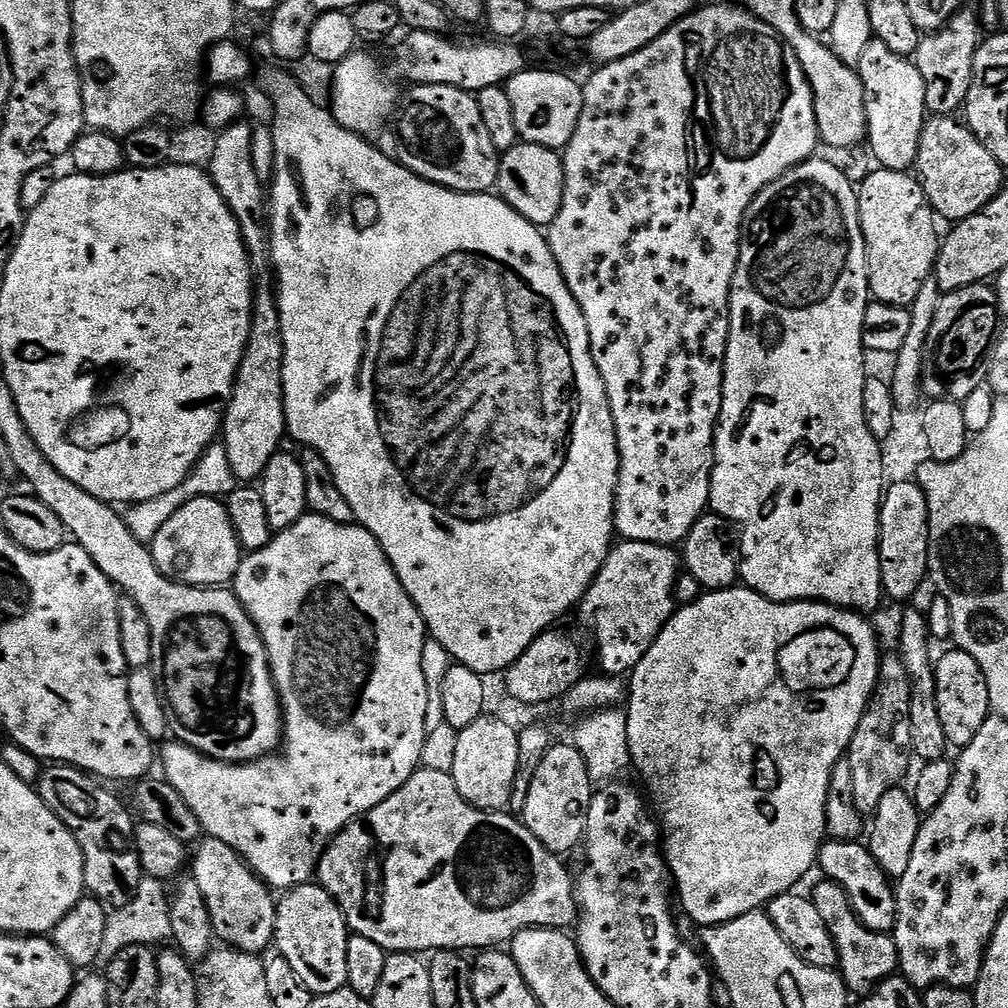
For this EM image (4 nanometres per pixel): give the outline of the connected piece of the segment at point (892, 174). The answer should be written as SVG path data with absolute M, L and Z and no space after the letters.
M877 167L861 184L860 225L866 242L868 290L879 303L908 308L918 290L933 275L941 241L936 240L937 217L920 190L920 181L908 172Z

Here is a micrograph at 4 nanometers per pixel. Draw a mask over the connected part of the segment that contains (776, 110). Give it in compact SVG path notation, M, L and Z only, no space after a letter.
M705 3L703 6L697 8L696 11L689 14L686 18L679 20L674 26L670 26L670 30L666 30L666 34L662 34L654 42L650 42L650 46L646 46L642 50L638 50L618 62L610 62L609 64L597 67L595 69L596 73L589 78L588 84L585 83L583 85L582 114L578 118L578 126L574 130L570 142L562 150L564 162L564 197L562 198L562 204L558 210L558 214L554 218L554 222L547 225L546 228L546 239L556 259L556 265L559 266L560 273L564 276L564 283L567 284L570 294L578 302L578 306L586 318L588 337L590 338L590 350L592 351L594 362L598 366L598 374L606 386L608 406L614 420L614 426L616 427L616 445L620 451L620 473L616 482L615 531L619 535L621 532L621 537L624 540L637 540L638 542L646 542L647 544L663 544L665 546L676 546L684 541L690 534L694 522L698 522L698 518L705 515L710 508L710 486L712 485L712 462L716 442L716 421L720 419L722 386L724 385L724 355L726 354L726 346L728 345L728 299L732 293L732 279L734 278L734 270L738 266L738 258L740 257L740 234L744 227L744 215L748 207L754 202L756 195L765 186L785 176L790 169L813 159L817 155L816 144L819 145L821 143L820 131L816 126L816 115L814 114L814 104L812 102L812 87L802 74L796 74L796 77L791 80L784 73L784 52L786 53L786 48L780 37L776 35L776 31L768 24L763 24L757 16L753 16L752 13L740 7L739 3L707 4Z

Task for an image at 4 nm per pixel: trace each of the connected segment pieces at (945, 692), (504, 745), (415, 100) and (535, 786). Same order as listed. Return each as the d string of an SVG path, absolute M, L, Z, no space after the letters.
M951 650L934 664L936 673L936 693L938 694L938 715L942 718L942 730L946 730L946 738L953 749L965 748L974 742L974 734L982 730L992 712L990 706L990 690L986 686L986 678L970 658L970 654L959 650Z
M485 714L470 726L459 729L458 750L454 750L452 777L458 786L458 794L468 804L484 808L487 812L499 812L509 807L515 774L518 772L517 729L504 720Z
M418 84L407 89L408 105L404 108L404 113L400 116L400 121L396 124L396 152L395 159L400 161L400 165L409 168L414 174L418 174L424 180L429 180L432 184L437 184L447 188L449 192L487 192L491 193L496 188L496 179L500 169L500 156L497 153L494 142L490 142L490 134L486 134L486 126L482 123L482 114L478 114L478 102L471 92L464 92L454 86L442 86L441 84Z
M570 742L564 744L553 743L548 752L538 764L534 776L530 780L529 789L526 795L525 808L522 813L524 824L546 846L546 850L556 853L557 856L567 857L567 852L572 852L581 847L584 839L584 822L588 803L592 801L594 781L588 774L588 763L582 758L582 754Z

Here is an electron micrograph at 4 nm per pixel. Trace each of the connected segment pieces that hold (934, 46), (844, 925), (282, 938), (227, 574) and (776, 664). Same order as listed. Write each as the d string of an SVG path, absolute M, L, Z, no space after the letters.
M964 15L953 16L947 28L927 33L921 39L914 57L918 74L922 74L922 82L926 82L924 107L932 116L952 116L959 113L970 90L972 59L980 49L982 33L978 20L976 25L974 17Z
M821 879L821 884L813 892L810 899L818 908L818 914L822 916L822 922L826 924L826 930L830 932L830 938L834 940L834 946L838 952L838 961L843 964L860 964L860 972L868 986L875 986L897 971L900 959L896 950L896 943L891 935L886 932L875 932L866 927L854 914L854 910L848 905L844 891L833 880Z
M316 882L300 884L297 888L289 888L281 896L284 897L279 897L276 905L274 947L282 950L282 958L286 958L286 962L290 962L294 974L298 974L302 986L306 986L306 990L310 990L313 997L334 994L348 983L346 946L348 945L350 929L342 910L336 905L336 899Z
M199 496L182 505L151 540L150 551L163 576L177 580L179 584L191 584L193 588L231 585L242 559L242 549L230 526L227 507L219 499L210 496Z
M747 586L708 590L700 595L694 603L677 607L667 624L664 625L664 629L658 634L656 641L650 646L650 650L646 650L642 662L638 662L638 666L632 669L630 673L632 684L630 680L630 687L626 692L626 704L628 700L628 708L626 707L626 715L628 717L628 755L631 763L633 765L636 763L636 768L640 771L641 778L648 783L649 793L647 792L647 795L650 797L650 800L650 795L652 795L653 801L651 800L651 803L653 805L656 803L660 807L658 820L662 825L662 851L665 860L668 862L669 873L674 881L675 895L677 897L680 895L680 904L684 907L685 914L690 916L694 923L700 924L699 926L725 924L734 918L742 918L742 914L750 914L763 909L774 898L778 898L778 894L793 891L797 887L796 883L803 878L804 872L814 868L814 844L812 848L812 776L819 774L820 764L831 766L841 759L842 747L846 742L846 734L851 734L858 730L858 722L864 716L864 710L868 707L868 700L872 697L872 692L876 689L876 683L880 677L882 651L880 652L880 644L876 641L876 632L872 629L872 624L868 620L871 619L865 618L861 613L850 612L847 608L836 608L833 604L767 600L762 594L758 594L753 588Z

